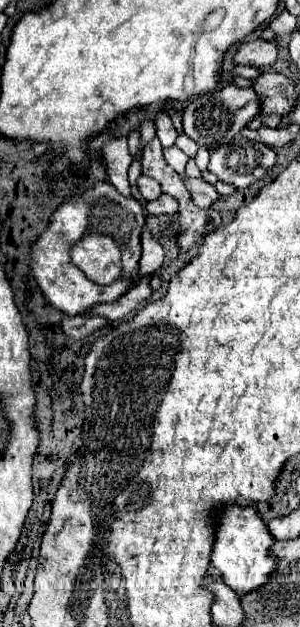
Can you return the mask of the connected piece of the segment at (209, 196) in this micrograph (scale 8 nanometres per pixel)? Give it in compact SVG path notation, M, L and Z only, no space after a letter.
M202 177L200 179L184 179L184 183L186 183L186 187L192 193L194 205L198 205L202 209L208 209L214 201L220 199L220 193L216 191L216 187L206 183Z

